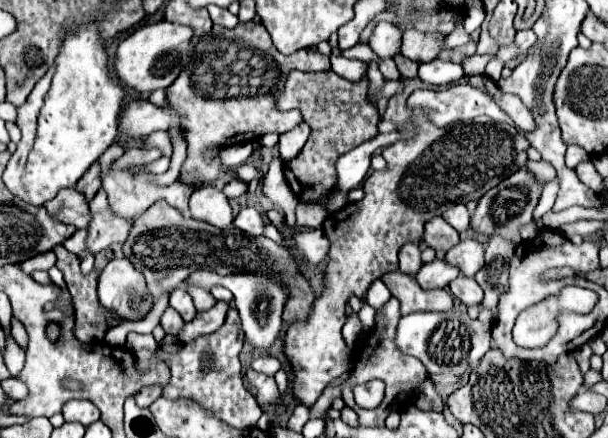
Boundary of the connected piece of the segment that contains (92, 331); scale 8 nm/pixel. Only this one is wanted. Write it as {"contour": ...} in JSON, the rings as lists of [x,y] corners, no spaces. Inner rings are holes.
{"contour":[[[57,245],[55,249],[57,255],[57,267],[63,271],[65,275],[65,283],[67,289],[73,297],[73,305],[75,305],[75,337],[79,341],[101,341],[105,331],[107,331],[107,317],[117,317],[115,313],[109,313],[105,309],[101,309],[101,305],[97,303],[97,280],[99,273],[94,269],[91,273],[83,275],[79,269],[79,259],[77,255],[69,253],[63,245]]]}

